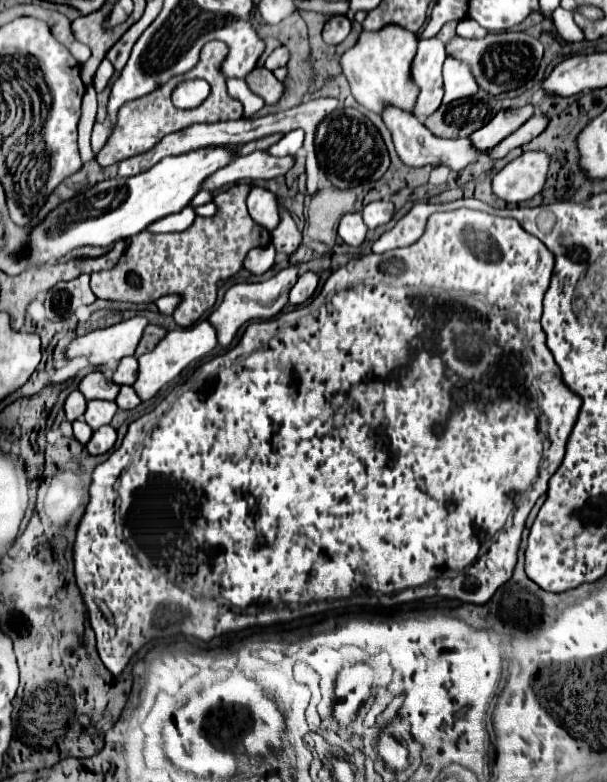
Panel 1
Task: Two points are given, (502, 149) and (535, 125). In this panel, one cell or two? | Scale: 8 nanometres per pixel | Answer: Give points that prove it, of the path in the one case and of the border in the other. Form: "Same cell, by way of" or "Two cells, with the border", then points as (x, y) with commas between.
Same cell, by way of (519, 138)

